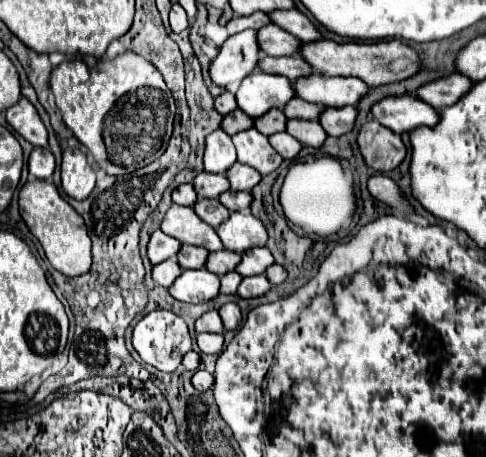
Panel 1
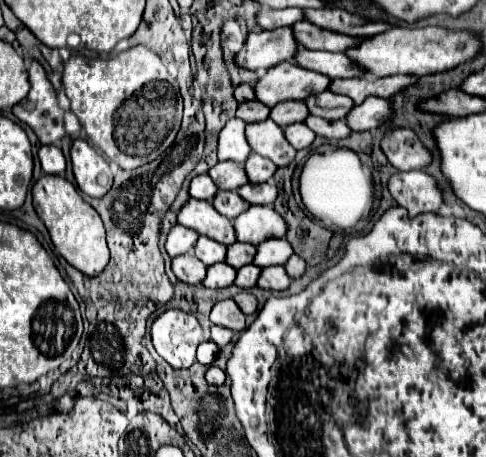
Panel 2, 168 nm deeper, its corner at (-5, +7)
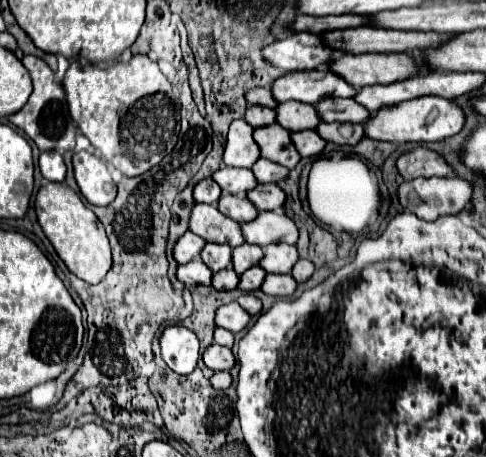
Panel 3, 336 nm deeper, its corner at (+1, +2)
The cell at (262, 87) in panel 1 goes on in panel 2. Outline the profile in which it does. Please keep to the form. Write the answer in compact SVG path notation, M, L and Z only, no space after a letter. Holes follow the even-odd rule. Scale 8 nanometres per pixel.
M293 60L279 62L269 68L265 76L255 84L255 98L267 108L273 108L283 100L305 100L311 94L327 90L331 78L299 68Z

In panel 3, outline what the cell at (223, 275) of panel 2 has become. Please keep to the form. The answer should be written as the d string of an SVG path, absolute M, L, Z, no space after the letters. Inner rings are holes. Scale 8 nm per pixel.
M227 267L213 275L213 287L215 289L235 289L239 283L239 275L233 271L233 267Z

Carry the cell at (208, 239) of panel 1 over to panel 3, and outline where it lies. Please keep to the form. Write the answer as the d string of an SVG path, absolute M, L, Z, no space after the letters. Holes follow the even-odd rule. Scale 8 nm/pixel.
M197 203L191 213L189 221L189 231L197 233L209 243L227 243L231 247L237 247L245 243L241 225L233 221L231 217L223 215L217 205L207 205L207 203Z

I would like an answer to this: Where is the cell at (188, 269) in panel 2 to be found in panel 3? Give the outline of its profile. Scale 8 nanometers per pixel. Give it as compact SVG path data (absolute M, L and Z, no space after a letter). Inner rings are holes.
M195 257L193 261L189 261L185 265L179 265L177 277L189 287L191 285L211 285L213 271L207 265L203 265L203 261L199 257Z

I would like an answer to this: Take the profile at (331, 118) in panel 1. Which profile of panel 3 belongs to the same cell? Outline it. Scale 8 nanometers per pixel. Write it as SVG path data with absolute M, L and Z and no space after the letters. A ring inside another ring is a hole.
M419 97L413 101L405 101L401 105L393 107L383 107L365 125L365 135L377 141L389 141L389 143L433 143L433 141L443 141L447 137L457 135L465 125L465 113L463 109L443 97Z

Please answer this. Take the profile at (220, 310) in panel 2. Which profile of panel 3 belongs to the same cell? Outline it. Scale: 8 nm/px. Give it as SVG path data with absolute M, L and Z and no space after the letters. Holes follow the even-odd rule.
M237 301L219 307L217 317L215 317L217 327L229 329L233 333L239 333L243 327L247 327L249 321L251 321L251 315L245 309L241 309L241 305Z

